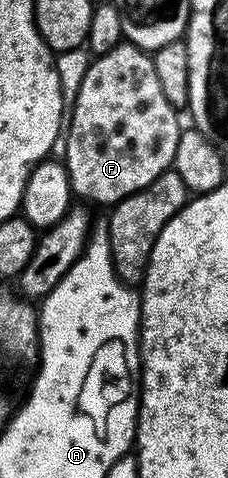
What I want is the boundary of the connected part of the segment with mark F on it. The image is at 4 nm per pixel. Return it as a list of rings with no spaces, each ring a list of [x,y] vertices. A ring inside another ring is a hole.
[[[123,44],[112,48],[112,52],[97,55],[93,59],[94,63],[87,68],[82,74],[82,83],[78,86],[78,95],[74,98],[74,107],[68,110],[68,125],[64,130],[64,142],[66,138],[66,158],[64,157],[64,165],[66,171],[70,173],[70,188],[75,195],[78,194],[87,203],[99,202],[105,208],[113,207],[115,202],[124,200],[128,196],[132,196],[132,192],[140,192],[140,188],[148,188],[148,184],[152,184],[152,180],[156,180],[156,176],[160,176],[165,170],[171,169],[174,165],[174,157],[176,156],[176,144],[180,140],[184,129],[183,123],[178,123],[179,111],[168,100],[168,96],[164,96],[164,88],[160,85],[160,79],[156,77],[156,68],[154,67],[154,59],[145,50],[141,50],[138,46]]]

